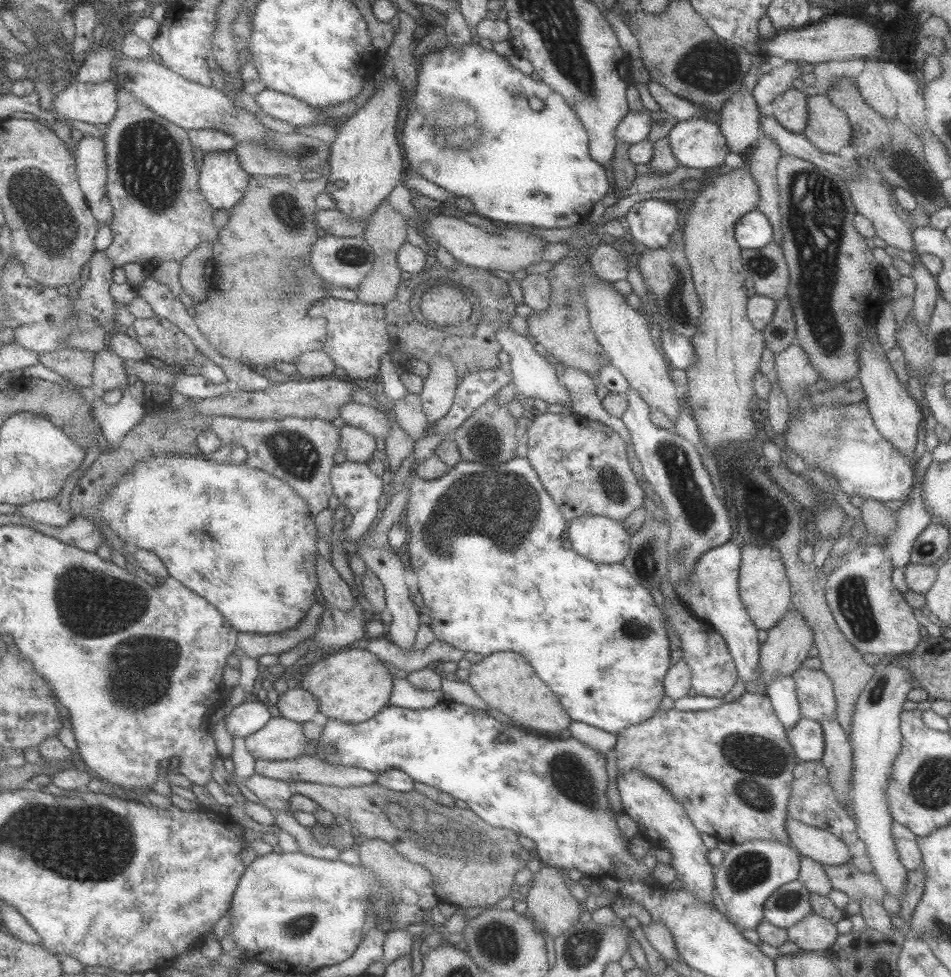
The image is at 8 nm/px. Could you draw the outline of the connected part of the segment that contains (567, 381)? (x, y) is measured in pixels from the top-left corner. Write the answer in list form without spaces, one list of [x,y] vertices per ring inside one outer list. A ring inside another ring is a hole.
[[[567,365],[562,375],[562,381],[570,390],[570,396],[572,396],[570,405],[574,413],[580,414],[588,420],[598,420],[600,423],[608,425],[620,433],[620,436],[624,437],[628,444],[632,444],[630,431],[625,423],[620,418],[610,415],[596,395],[596,382],[591,372]]]

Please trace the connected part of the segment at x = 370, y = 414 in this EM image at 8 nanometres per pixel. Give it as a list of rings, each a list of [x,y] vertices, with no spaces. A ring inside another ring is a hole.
[[[352,401],[341,406],[341,412],[346,424],[366,429],[377,438],[380,437],[385,440],[392,430],[388,416],[378,407]]]

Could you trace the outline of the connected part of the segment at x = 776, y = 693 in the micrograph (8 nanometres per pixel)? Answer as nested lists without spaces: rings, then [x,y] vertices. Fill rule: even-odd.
[[[792,676],[774,677],[767,690],[771,705],[786,730],[803,717]]]

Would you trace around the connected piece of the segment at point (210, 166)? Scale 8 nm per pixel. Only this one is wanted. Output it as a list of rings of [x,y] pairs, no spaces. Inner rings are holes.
[[[236,149],[210,152],[201,171],[202,192],[217,211],[239,207],[253,178],[240,162]]]

